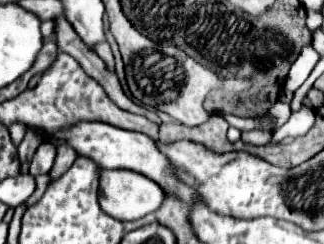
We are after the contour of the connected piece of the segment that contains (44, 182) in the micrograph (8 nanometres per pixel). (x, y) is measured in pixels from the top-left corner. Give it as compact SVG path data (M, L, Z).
M49 174L39 175L35 177L36 181L36 190L35 192L27 199L25 202L25 206L29 208L29 206L33 206L36 202L38 202L43 194L45 193L49 183L51 181Z

